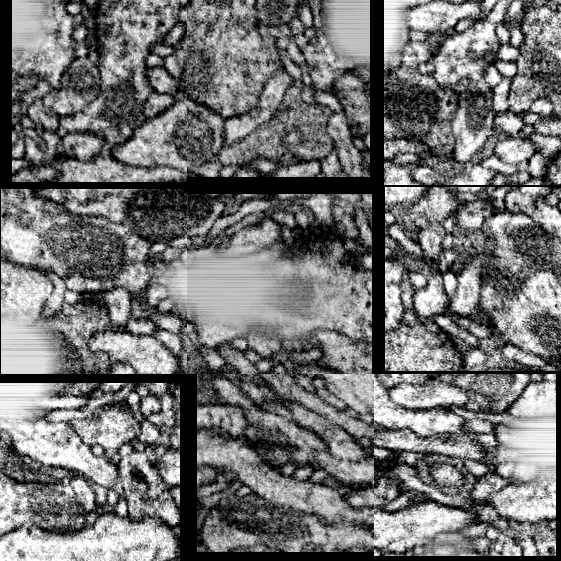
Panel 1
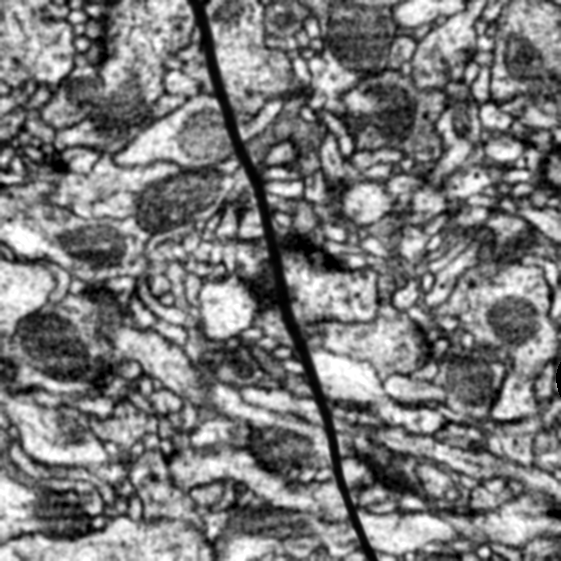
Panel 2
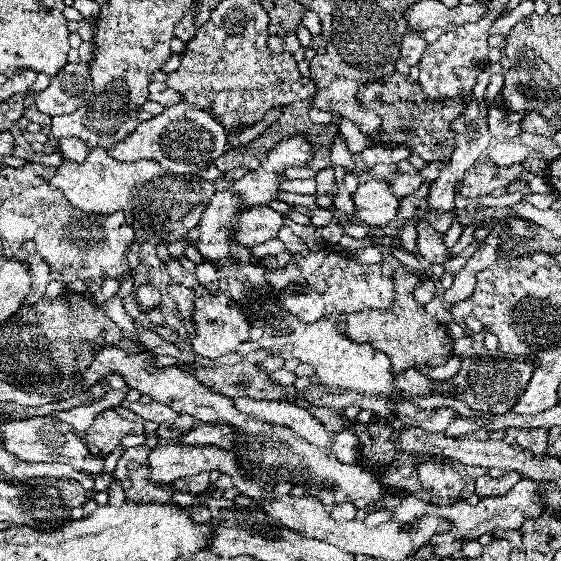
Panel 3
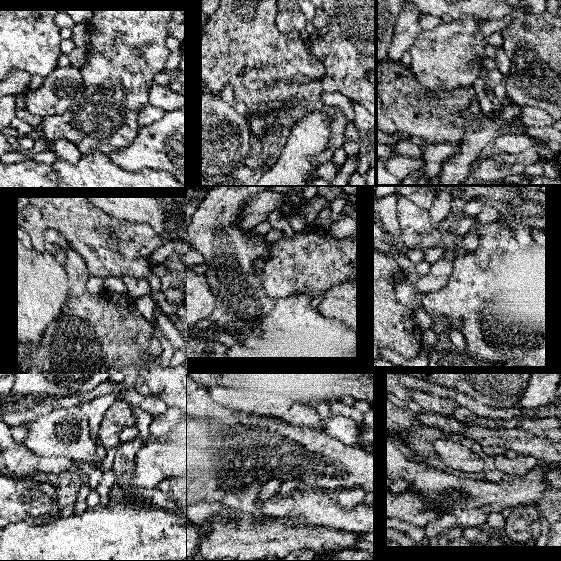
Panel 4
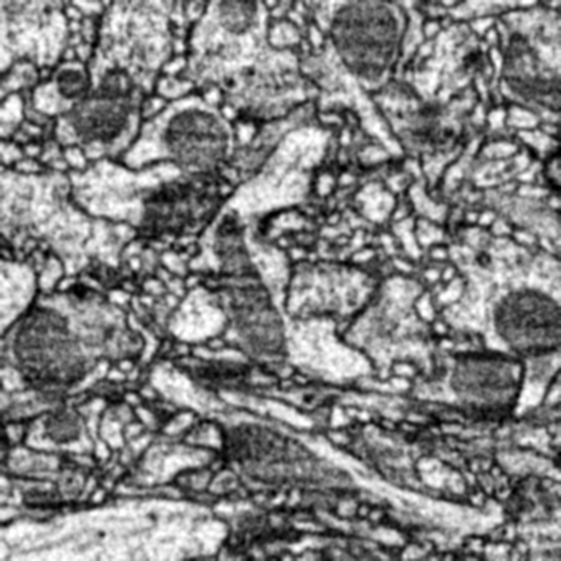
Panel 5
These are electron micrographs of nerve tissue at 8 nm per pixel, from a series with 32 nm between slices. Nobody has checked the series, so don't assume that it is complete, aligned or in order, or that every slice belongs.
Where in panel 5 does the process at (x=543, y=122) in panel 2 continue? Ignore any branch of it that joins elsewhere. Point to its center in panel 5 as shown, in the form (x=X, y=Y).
(x=520, y=118)

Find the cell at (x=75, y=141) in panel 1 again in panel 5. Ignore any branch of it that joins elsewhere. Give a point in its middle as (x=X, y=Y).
(x=73, y=155)

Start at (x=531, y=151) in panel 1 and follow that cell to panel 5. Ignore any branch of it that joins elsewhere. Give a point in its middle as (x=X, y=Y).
(x=501, y=149)

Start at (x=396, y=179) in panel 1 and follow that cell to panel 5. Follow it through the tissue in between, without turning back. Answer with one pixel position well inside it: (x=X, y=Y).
(x=372, y=200)

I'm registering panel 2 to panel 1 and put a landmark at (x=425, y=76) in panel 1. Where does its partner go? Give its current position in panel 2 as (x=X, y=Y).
(x=408, y=73)

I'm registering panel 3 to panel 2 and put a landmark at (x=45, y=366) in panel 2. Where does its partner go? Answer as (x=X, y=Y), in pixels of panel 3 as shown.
(x=16, y=381)

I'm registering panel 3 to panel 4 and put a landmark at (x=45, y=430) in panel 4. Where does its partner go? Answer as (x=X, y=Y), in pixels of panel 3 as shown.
(x=27, y=437)

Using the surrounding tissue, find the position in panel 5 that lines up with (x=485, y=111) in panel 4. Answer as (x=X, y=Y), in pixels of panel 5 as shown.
(x=478, y=113)

